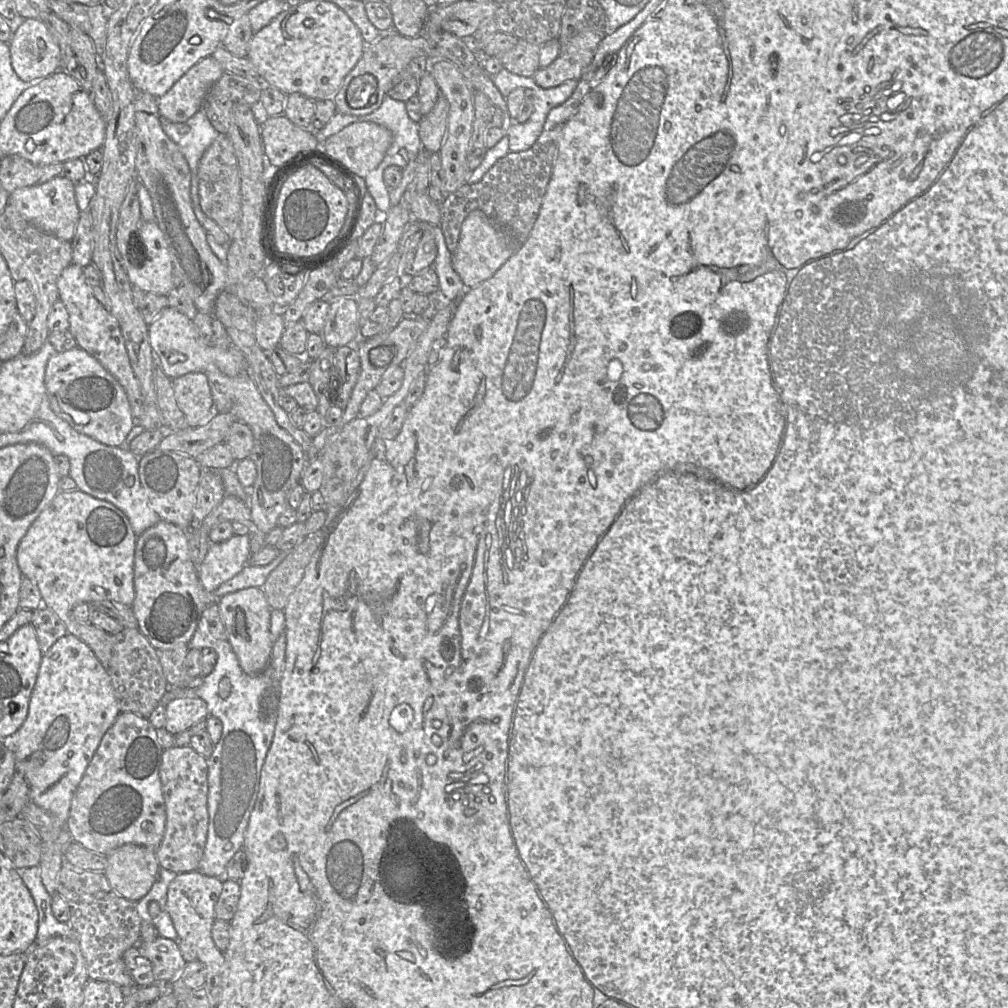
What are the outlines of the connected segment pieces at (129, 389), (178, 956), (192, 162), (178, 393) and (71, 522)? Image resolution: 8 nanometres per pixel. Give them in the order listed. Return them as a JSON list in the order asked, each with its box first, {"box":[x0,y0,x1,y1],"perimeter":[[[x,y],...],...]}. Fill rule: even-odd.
[{"box":[57,263,144,418],"perimeter":[[[71,263],[67,266],[57,280],[59,300],[65,305],[69,314],[69,330],[76,340],[77,346],[85,350],[118,381],[123,387],[136,418],[141,417],[144,411],[144,396],[138,379],[130,364],[125,339],[117,319],[105,309],[96,299],[91,287],[87,284],[83,268]]]},{"box":[140,936,185,983],"perimeter":[[[158,936],[151,942],[140,942],[152,962],[156,983],[171,983],[185,967],[178,941]]]},{"box":[160,108,220,225],"perimeter":[[[202,108],[184,123],[172,123],[162,119],[160,124],[164,133],[178,145],[191,171],[191,199],[196,218],[202,225],[207,216],[200,205],[198,164],[209,146],[220,136],[212,126]]]},{"box":[172,372,214,428],"perimeter":[[[190,372],[172,379],[172,389],[179,409],[185,416],[186,427],[196,428],[205,425],[214,414],[214,403],[208,378],[204,372]]]},{"box":[16,489,137,670],"perimeter":[[[75,489],[70,491],[59,491],[48,506],[39,514],[29,527],[25,536],[21,539],[16,552],[17,563],[23,577],[29,578],[35,583],[42,596],[42,606],[45,606],[52,611],[63,621],[69,634],[72,634],[87,644],[95,653],[101,664],[107,670],[110,659],[112,657],[112,649],[114,646],[114,636],[104,631],[103,629],[94,626],[90,622],[79,622],[73,616],[73,609],[81,603],[93,603],[96,601],[108,600],[131,606],[135,598],[134,588],[134,555],[136,548],[137,535],[132,529],[127,516],[112,503],[97,499],[81,490]]]}]

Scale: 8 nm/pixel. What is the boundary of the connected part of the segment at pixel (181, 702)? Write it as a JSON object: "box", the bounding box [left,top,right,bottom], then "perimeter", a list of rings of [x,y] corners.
{"box":[165,698,209,735],"perimeter":[[[178,698],[166,705],[165,729],[175,735],[187,731],[196,722],[207,719],[209,710],[206,702],[199,698]]]}

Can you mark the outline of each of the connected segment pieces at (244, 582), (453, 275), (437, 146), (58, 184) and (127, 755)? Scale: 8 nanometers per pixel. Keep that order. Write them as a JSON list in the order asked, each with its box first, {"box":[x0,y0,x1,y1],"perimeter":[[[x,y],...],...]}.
[{"box":[212,550,290,599],"perimeter":[[[279,550],[277,557],[267,565],[255,566],[247,564],[237,575],[222,583],[212,594],[219,599],[225,594],[233,593],[249,587],[261,587],[269,574],[286,558],[290,551]]]},{"box":[419,222,464,301],"perimeter":[[[419,222],[420,229],[427,229],[434,235],[437,245],[437,256],[433,264],[439,280],[439,287],[447,300],[458,301],[464,293],[464,286],[460,276],[452,266],[452,254],[449,252],[443,232],[439,225]]]},{"box":[418,95,449,153],"perimeter":[[[440,95],[433,109],[418,123],[422,147],[429,153],[439,153],[448,129],[449,104]]]},{"box":[9,175,81,242],"perimeter":[[[60,175],[43,184],[14,190],[9,194],[9,203],[31,224],[59,239],[71,242],[81,213],[76,202],[75,184]]]},{"box":[66,712,166,856],"perimeter":[[[121,712],[103,735],[71,801],[66,822],[74,842],[108,856],[125,844],[156,849],[164,836],[166,806],[159,770],[163,748],[148,718]]]}]

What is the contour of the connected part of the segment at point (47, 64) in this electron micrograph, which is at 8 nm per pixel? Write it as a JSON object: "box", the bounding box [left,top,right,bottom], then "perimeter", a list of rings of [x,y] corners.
{"box":[9,18,62,84],"perimeter":[[[25,18],[9,41],[12,68],[26,84],[46,78],[62,68],[55,38],[38,18]]]}

